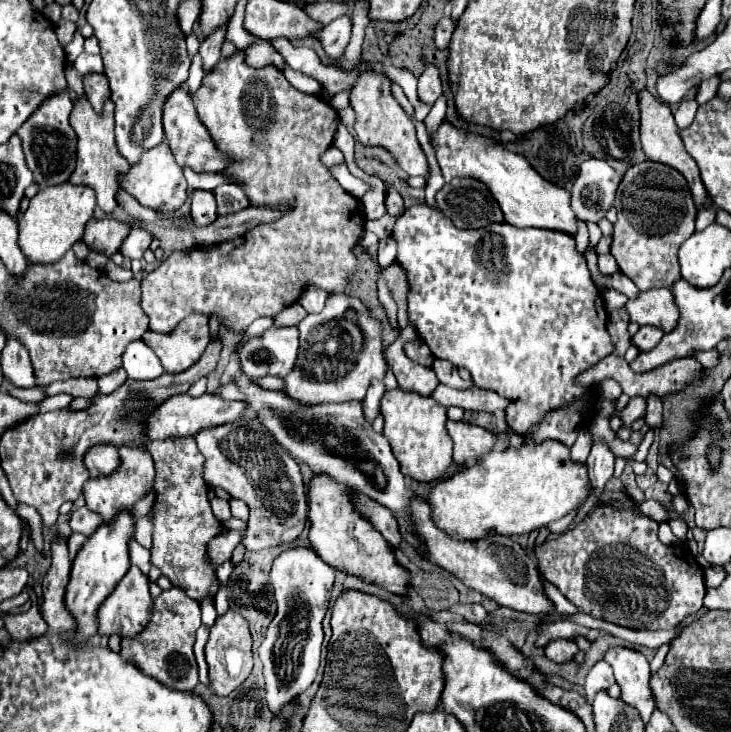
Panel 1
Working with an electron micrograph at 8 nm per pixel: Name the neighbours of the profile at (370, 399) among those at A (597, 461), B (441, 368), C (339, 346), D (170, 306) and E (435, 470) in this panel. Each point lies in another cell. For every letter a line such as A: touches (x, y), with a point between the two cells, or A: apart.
A: apart
B: apart
C: touches (369, 385)
D: apart
E: touches (380, 402)

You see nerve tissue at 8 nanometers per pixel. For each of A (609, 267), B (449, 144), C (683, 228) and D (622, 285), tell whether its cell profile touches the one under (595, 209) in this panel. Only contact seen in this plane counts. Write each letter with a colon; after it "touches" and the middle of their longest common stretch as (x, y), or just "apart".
A: apart
B: touches (571, 206)
C: touches (616, 190)
D: apart

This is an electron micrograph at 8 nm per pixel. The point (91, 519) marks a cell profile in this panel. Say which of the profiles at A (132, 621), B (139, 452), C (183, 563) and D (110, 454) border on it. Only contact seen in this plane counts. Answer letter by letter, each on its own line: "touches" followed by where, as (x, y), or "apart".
A: apart
B: touches (94, 511)
C: apart
D: apart

